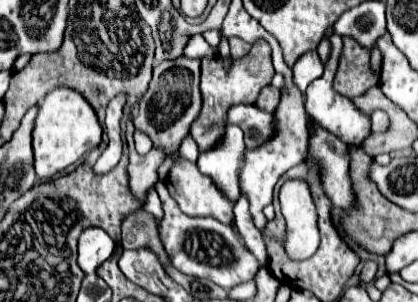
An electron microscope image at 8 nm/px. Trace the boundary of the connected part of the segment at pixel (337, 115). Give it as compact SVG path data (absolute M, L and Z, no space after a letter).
M333 34L329 38L331 42L331 54L325 62L325 74L317 80L313 80L307 88L307 102L305 108L307 112L327 130L331 130L335 136L339 136L347 146L359 146L363 142L363 138L371 132L371 120L363 114L359 114L359 110L355 110L355 106L351 106L351 100L341 96L335 88L333 88L333 78L335 78L335 70L337 70L337 62L339 62L339 54L341 54L341 38L337 34Z

